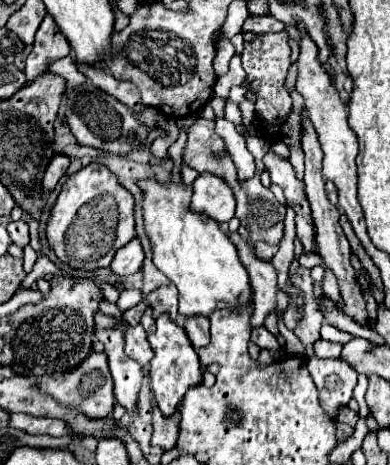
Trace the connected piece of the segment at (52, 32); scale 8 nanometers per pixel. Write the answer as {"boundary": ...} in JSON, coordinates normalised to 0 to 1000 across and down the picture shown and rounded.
{"boundary":[[[115,34],[115,43],[105,47],[105,56],[90,73],[85,108],[64,129],[64,163],[69,163],[64,185],[74,185],[100,159],[121,155],[131,133],[141,133],[172,116],[177,116],[172,86],[162,86],[162,77],[151,77],[151,60],[141,60],[141,47],[131,43],[131,34]]]}

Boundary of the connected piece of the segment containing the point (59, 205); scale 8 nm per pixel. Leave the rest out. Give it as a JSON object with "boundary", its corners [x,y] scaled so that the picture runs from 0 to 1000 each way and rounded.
{"boundary":[[[228,353],[182,374],[121,477],[121,512],[141,546],[192,581],[274,576],[295,551],[300,495],[346,495],[346,430],[264,353]]]}

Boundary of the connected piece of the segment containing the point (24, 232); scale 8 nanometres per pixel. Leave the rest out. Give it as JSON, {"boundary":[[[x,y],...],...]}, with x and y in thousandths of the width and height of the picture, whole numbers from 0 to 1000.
{"boundary":[[[64,473],[23,477],[23,482],[18,482],[18,499],[23,499],[28,516],[33,516],[44,529],[64,533],[64,529],[74,525],[74,486],[69,486]]]}

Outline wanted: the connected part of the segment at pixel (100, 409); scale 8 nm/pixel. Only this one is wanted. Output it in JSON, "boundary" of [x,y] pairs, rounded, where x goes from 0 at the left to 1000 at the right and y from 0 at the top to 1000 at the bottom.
{"boundary":[[[233,757],[213,778],[203,778],[192,791],[156,800],[156,804],[115,804],[95,809],[95,834],[136,852],[146,869],[162,869],[167,877],[197,877],[213,895],[233,903],[264,903],[285,890],[295,873],[295,852],[290,852],[290,826],[285,826],[285,804],[274,791],[274,766],[264,757]]]}

